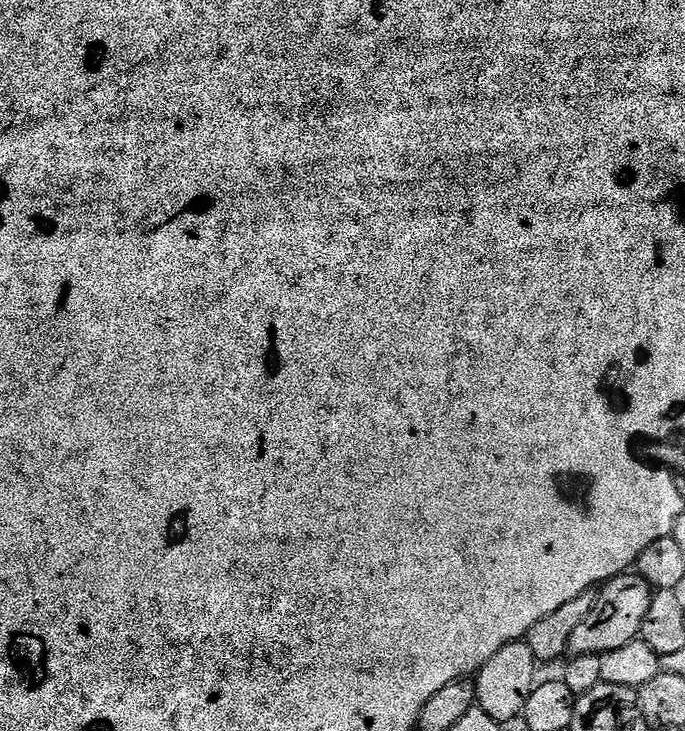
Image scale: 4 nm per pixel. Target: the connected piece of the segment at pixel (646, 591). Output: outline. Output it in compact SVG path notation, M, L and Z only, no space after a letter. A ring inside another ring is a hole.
M639 574L615 576L596 592L594 610L586 614L586 622L580 623L570 634L568 652L572 656L594 654L599 656L610 650L619 650L626 642L637 639L642 630L642 622L646 622L646 613L650 610L652 587Z

